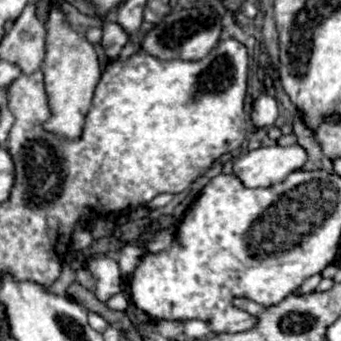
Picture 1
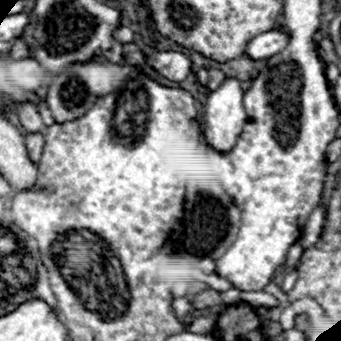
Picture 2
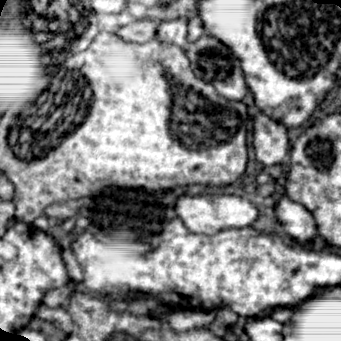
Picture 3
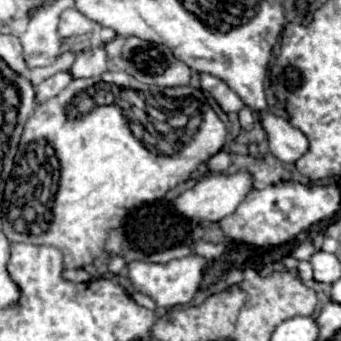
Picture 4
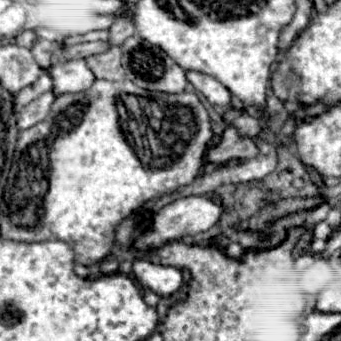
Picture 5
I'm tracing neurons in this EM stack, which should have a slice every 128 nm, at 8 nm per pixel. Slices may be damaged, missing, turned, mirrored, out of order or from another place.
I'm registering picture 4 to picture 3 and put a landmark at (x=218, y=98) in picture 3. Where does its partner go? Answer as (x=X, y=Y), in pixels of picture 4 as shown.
(x=175, y=84)

